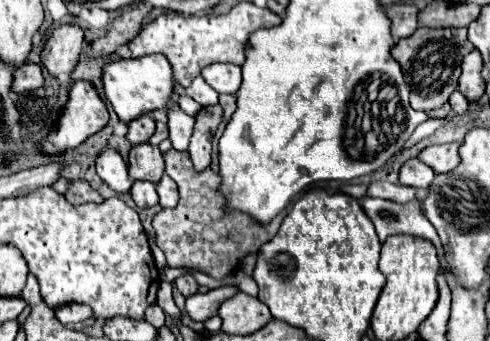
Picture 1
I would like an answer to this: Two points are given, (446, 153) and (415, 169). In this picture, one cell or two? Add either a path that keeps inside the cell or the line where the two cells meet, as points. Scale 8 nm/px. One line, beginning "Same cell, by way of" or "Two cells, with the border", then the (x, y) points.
Two cells, with the border (418, 157), (418, 159), (421, 160), (421, 162), (424, 162), (425, 164), (427, 164), (427, 166), (433, 168), (433, 170), (436, 172), (436, 175)

